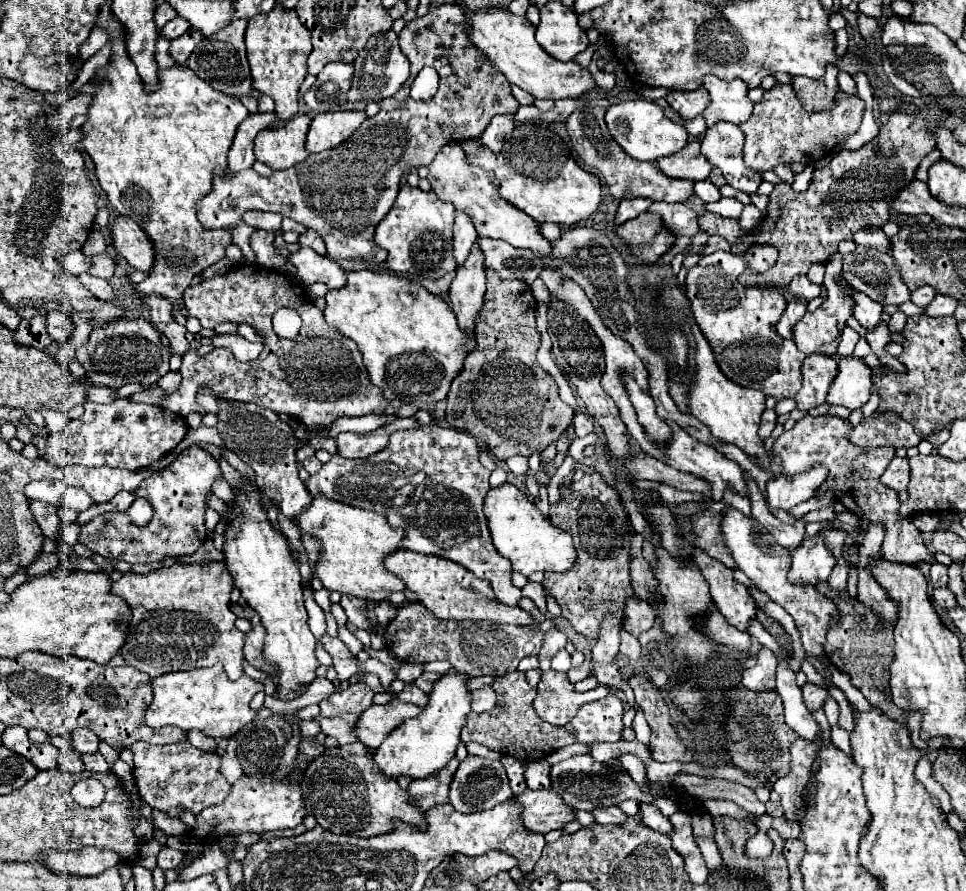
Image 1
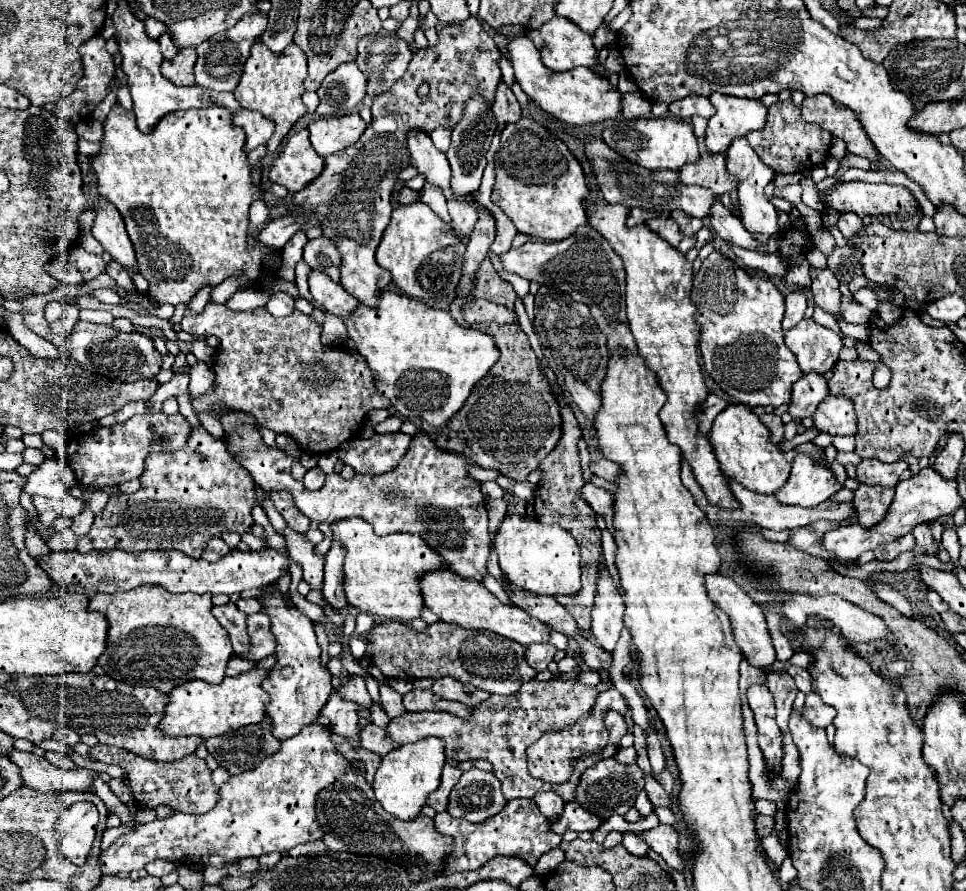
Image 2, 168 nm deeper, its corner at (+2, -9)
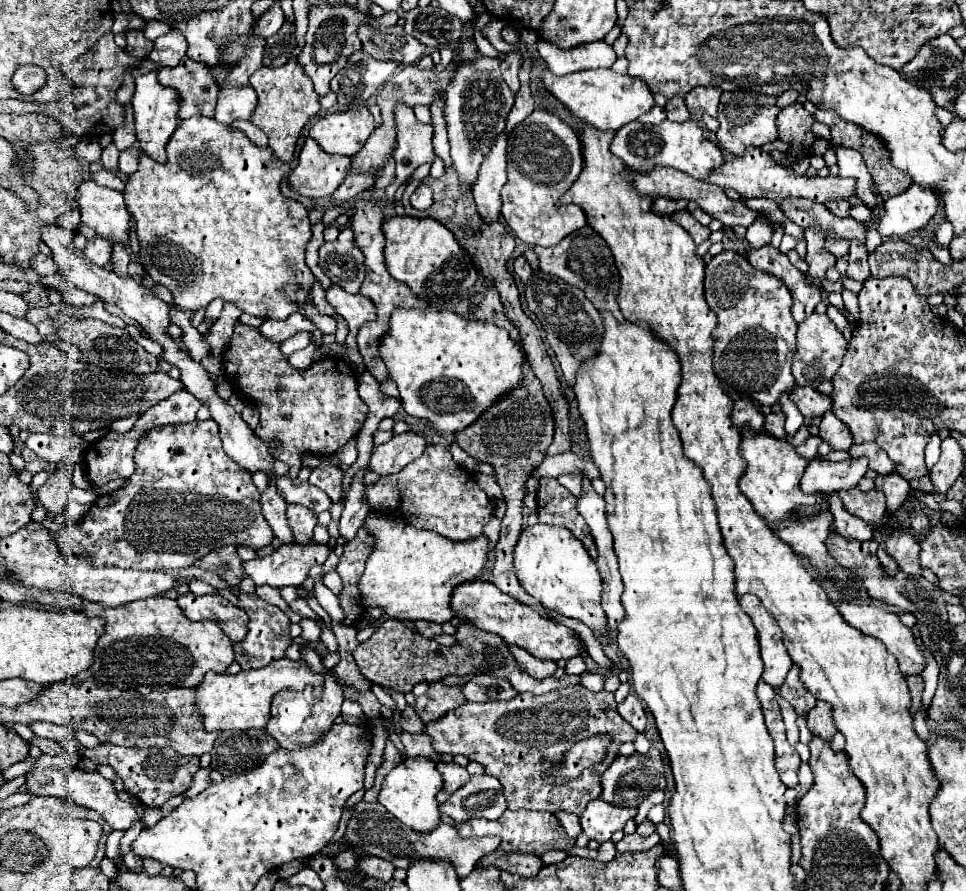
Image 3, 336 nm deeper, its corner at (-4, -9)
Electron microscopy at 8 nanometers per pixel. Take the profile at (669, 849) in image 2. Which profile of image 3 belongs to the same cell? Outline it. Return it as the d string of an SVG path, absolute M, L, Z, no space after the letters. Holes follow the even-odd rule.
M632 833L632 835L626 835L622 841L616 843L616 851L618 853L624 853L624 851L646 851L654 845L660 843L660 837L658 833L650 835L650 837L640 837L638 833Z

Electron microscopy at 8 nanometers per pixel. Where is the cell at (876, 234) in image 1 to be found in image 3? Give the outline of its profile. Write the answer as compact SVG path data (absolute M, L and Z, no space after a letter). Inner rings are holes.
M830 201L830 203L824 203L828 207L828 211L832 211L836 217L848 217L848 209L850 209L850 203L848 201Z

